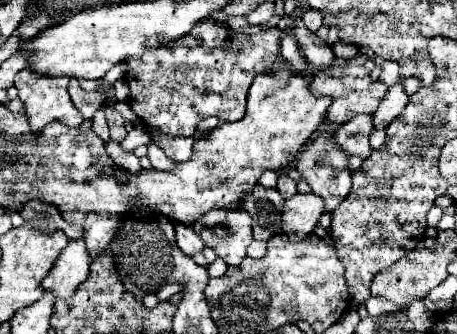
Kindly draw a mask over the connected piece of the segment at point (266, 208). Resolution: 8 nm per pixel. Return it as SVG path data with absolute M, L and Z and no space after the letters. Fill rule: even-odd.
M260 184L254 186L252 194L248 194L242 202L242 208L252 214L254 220L254 238L256 240L270 240L272 236L280 234L280 206L284 198L278 190L264 188Z

